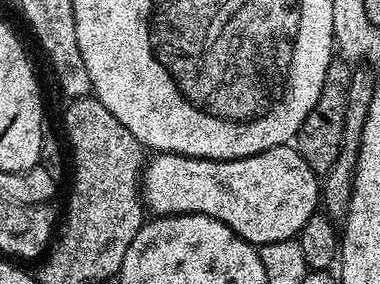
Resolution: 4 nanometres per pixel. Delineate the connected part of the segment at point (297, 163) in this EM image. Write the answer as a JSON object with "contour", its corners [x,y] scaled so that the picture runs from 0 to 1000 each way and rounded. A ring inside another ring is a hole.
{"contour":[[[766,507],[711,518],[700,535],[613,567],[566,567],[539,553],[482,553],[476,539],[411,539],[374,595],[374,704],[411,757],[529,750],[595,785],[661,863],[766,849],[805,799],[805,771],[837,746],[847,708],[845,627]]]}

